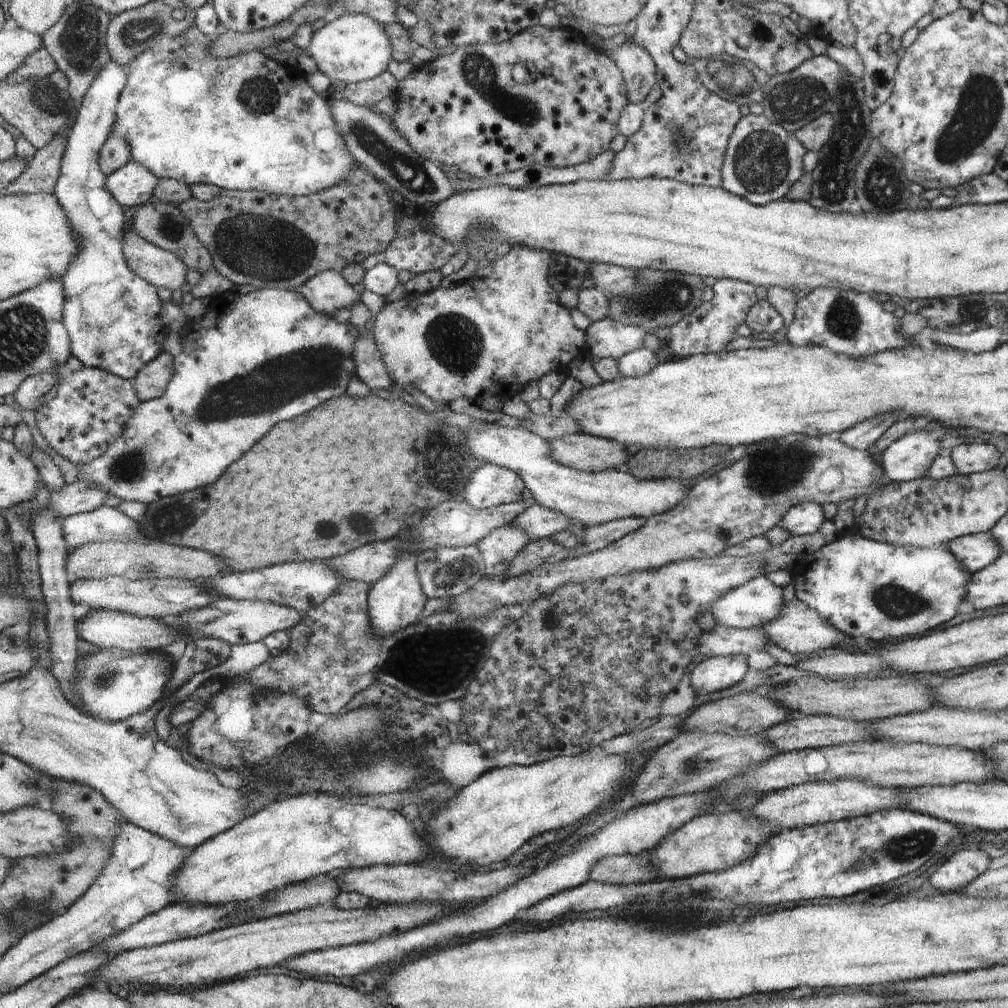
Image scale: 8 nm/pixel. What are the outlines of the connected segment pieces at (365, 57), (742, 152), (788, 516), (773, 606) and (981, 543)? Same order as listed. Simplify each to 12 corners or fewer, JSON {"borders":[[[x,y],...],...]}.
{"borders":[[[360,13],[330,18],[306,49],[331,81],[381,75],[392,39]],[[752,113],[728,139],[721,187],[753,205],[779,201],[807,150]],[[820,503],[790,507],[778,527],[812,534],[824,524]],[[765,575],[725,592],[708,610],[722,626],[777,618],[782,587]],[[991,531],[961,536],[948,549],[970,575],[1001,554]]]}

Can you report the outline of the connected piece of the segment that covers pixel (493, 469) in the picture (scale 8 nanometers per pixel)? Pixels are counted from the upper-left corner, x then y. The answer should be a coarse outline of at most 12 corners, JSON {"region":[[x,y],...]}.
{"region":[[484,463],[462,496],[474,508],[520,501],[517,472]]}

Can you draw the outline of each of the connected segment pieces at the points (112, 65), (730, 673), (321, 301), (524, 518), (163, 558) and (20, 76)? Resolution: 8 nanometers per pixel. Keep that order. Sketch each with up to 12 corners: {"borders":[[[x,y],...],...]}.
{"borders":[[[112,60],[57,186],[81,255],[64,278],[73,354],[136,381],[163,351],[159,288],[125,253],[102,149],[129,83]],[[744,655],[705,658],[694,666],[695,694],[740,682]],[[332,269],[295,291],[318,312],[350,310],[360,295]],[[545,505],[525,508],[512,524],[530,541],[578,525]],[[164,541],[73,549],[72,579],[232,572],[221,556]],[[49,48],[32,53],[8,80],[48,79],[59,69]]]}

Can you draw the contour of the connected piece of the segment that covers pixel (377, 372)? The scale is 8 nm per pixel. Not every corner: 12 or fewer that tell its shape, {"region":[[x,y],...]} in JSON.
{"region":[[365,329],[353,346],[355,374],[371,390],[393,379],[372,334]]}

